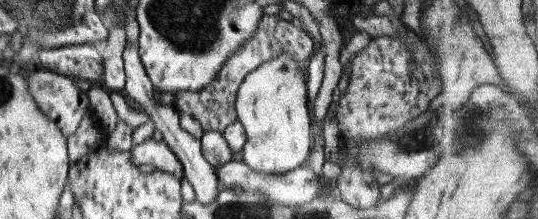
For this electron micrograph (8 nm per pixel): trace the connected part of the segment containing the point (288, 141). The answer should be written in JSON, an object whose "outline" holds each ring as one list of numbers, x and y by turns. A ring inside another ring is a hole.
{"outline":[[284,53,272,58,272,61,265,61,243,79,235,101,237,120,242,123,247,135,242,152,237,156,240,162,253,171,275,175,308,164,313,148,313,136,310,133,311,119,306,87,302,64]]}

